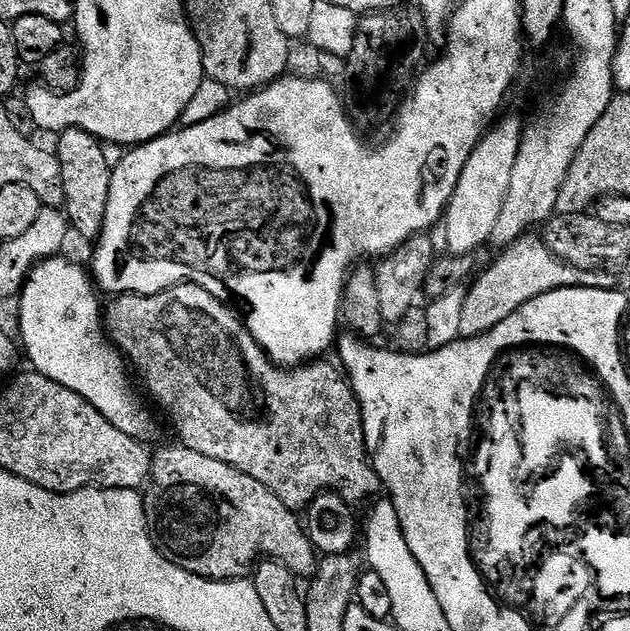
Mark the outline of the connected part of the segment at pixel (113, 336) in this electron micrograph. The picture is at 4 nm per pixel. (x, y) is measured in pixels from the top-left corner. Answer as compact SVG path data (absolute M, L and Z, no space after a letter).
M177 285L165 289L162 293L148 295L147 293L123 293L115 296L114 301L104 309L104 328L119 353L126 358L129 368L142 380L142 385L154 396L154 401L170 416L174 424L177 440L185 449L196 451L200 455L208 455L208 459L220 459L220 463L228 463L228 467L236 467L236 471L244 471L244 475L252 475L256 483L264 483L268 491L272 491L288 508L302 511L315 501L321 493L327 491L339 493L351 506L358 507L361 501L366 501L374 492L379 492L380 482L378 472L368 460L368 439L364 435L362 409L358 406L358 397L350 388L350 382L344 376L343 370L337 364L329 365L326 359L314 359L309 363L293 367L279 367L267 357L264 350L254 342L254 337L246 328L243 318L238 317L226 306L227 302L220 297L213 297L204 287L199 285Z

